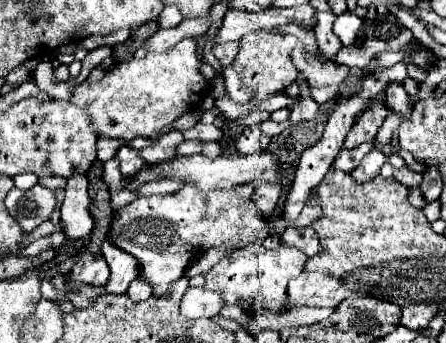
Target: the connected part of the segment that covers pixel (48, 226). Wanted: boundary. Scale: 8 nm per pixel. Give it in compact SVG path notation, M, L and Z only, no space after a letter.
M46 221L46 223L42 223L42 227L38 227L34 233L26 235L26 239L24 239L24 243L22 243L22 245L28 245L30 241L34 241L34 239L38 239L38 237L44 237L44 235L50 235L50 233L54 233L54 231L64 231L62 223L54 225L52 221Z

